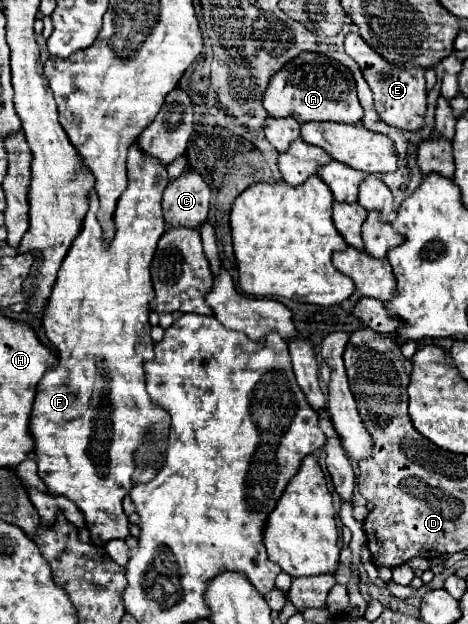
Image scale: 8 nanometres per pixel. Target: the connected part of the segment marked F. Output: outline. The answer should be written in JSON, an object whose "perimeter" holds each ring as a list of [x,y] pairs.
{"perimeter":[[[136,142],[128,148],[128,188],[118,198],[114,212],[116,234],[108,244],[102,234],[102,226],[96,220],[98,198],[96,190],[88,192],[88,212],[84,216],[84,228],[72,242],[60,270],[52,294],[46,302],[42,324],[48,340],[54,344],[60,356],[60,364],[52,368],[38,384],[38,394],[34,402],[30,432],[36,442],[36,462],[38,474],[44,480],[50,494],[68,496],[84,512],[88,530],[92,538],[108,542],[112,538],[128,538],[128,520],[122,510],[122,498],[132,488],[134,472],[134,452],[144,440],[146,432],[154,432],[160,450],[166,448],[168,436],[168,412],[156,406],[148,392],[144,380],[144,362],[154,358],[154,340],[150,338],[150,300],[154,298],[150,262],[156,252],[160,236],[166,232],[162,216],[162,192],[168,184],[166,168],[160,168],[156,160],[148,160]]]}

